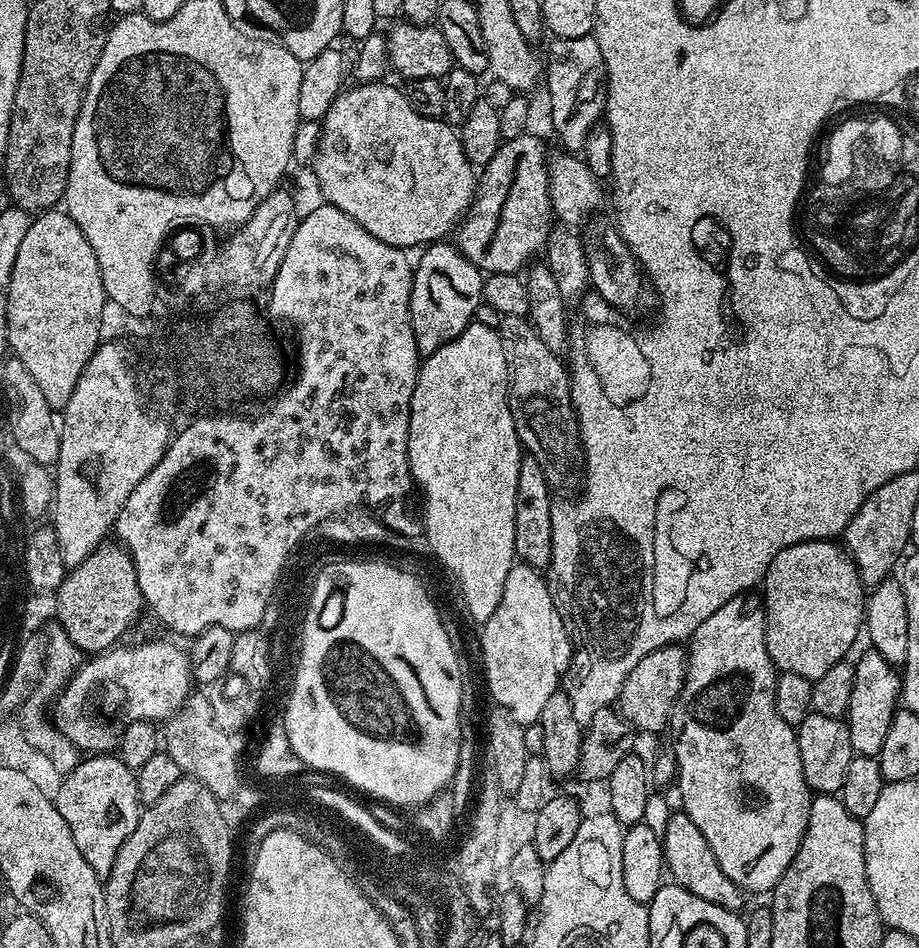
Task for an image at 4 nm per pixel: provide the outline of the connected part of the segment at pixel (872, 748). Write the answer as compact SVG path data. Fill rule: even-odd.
M865 650L861 654L860 660L855 661L855 665L854 690L850 694L850 706L846 717L846 723L850 730L850 746L857 756L879 757L882 742L886 742L886 730L890 730L892 715L896 713L902 700L902 676L893 665L886 662L886 658L882 658L882 654L871 650Z

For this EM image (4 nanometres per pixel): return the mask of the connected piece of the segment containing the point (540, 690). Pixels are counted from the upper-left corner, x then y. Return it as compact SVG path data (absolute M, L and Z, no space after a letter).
M519 562L513 563L510 574L506 574L506 586L502 590L502 602L498 602L498 610L494 610L494 614L490 614L490 618L479 629L480 632L480 656L484 659L484 676L488 679L488 692L493 696L495 707L505 708L510 710L510 714L514 714L514 718L518 718L518 722L523 725L537 723L542 714L542 709L546 707L546 701L550 698L550 694L558 690L556 684L560 680L560 668L556 665L556 644L548 635L551 634L552 628L548 624L554 626L560 624L560 615L552 601L552 595L548 589L547 579L537 569L531 568L528 564L521 564Z

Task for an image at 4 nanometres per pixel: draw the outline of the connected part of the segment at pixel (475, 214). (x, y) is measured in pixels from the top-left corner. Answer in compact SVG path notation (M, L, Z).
M525 134L513 140L503 141L494 154L494 158L490 158L490 162L483 165L478 176L476 197L472 199L470 211L458 225L458 231L455 233L457 236L454 236L456 247L475 268L480 269L481 273L519 273L520 267L523 269L525 265L539 257L536 256L539 252L541 255L547 249L548 236L554 227L550 182L548 181L549 159L549 153L544 153L543 142L536 136Z

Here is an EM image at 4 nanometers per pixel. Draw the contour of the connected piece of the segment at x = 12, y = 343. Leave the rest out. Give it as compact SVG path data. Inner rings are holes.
M49 210L33 219L30 230L22 238L18 258L14 258L14 270L6 286L8 293L8 346L15 359L21 360L30 370L30 378L38 382L38 390L53 410L62 410L78 386L78 378L86 370L86 364L102 343L100 331L104 328L104 304L106 297L102 286L102 270L86 234L68 217L67 211Z

